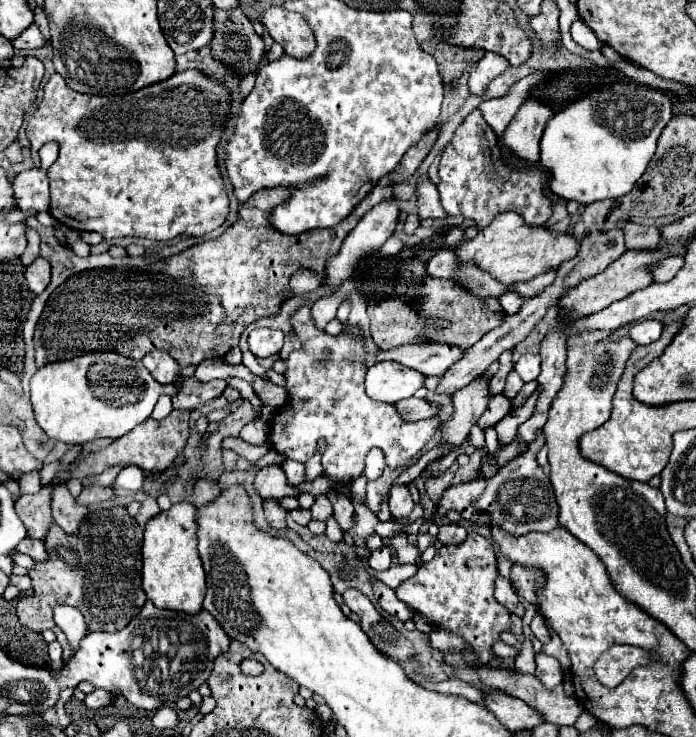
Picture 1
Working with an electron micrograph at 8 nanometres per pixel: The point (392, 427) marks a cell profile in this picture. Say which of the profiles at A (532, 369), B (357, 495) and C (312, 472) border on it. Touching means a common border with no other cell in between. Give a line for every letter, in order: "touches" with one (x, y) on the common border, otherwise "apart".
A: apart
B: touches (357, 478)
C: touches (321, 455)

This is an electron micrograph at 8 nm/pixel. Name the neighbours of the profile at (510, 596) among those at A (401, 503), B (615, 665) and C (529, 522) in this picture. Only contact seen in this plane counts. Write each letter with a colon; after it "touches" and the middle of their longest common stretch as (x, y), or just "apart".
A: apart
B: apart
C: apart

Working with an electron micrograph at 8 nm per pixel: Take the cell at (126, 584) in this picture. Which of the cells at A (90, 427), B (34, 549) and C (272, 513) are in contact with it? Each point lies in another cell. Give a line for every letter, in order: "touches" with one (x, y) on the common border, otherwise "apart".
A: apart
B: touches (46, 552)
C: apart

